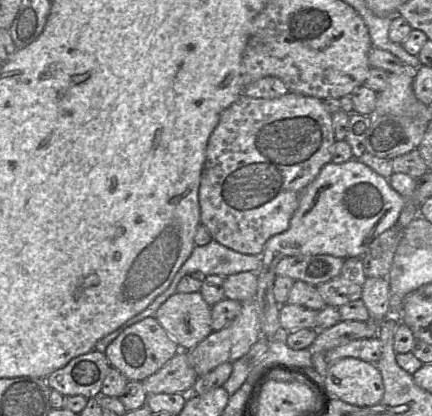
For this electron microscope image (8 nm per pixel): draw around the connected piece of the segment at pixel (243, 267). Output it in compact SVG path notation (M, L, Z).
M212 239L208 244L202 245L202 246L195 246L191 255L189 258L185 261L185 263L182 265L182 267L179 269L177 274L175 275L172 283L170 286L162 293L160 294L144 311L139 313L138 315L134 316L133 318L126 321L124 324L122 324L117 330L114 332L108 334L107 336L100 339L95 349L99 352L105 353L107 347L128 327L134 325L135 323L138 323L139 321L147 318L147 317L155 317L156 312L161 307L161 305L173 294L177 292L177 286L181 279L187 275L190 274L193 271L199 270L201 271L205 276L208 275L220 275L222 277L227 277L229 275L237 274L240 272L245 271L252 271L252 272L258 272L258 270L261 267L261 256L260 255L251 255L251 254L244 254L237 252L233 249L230 249L216 240Z

